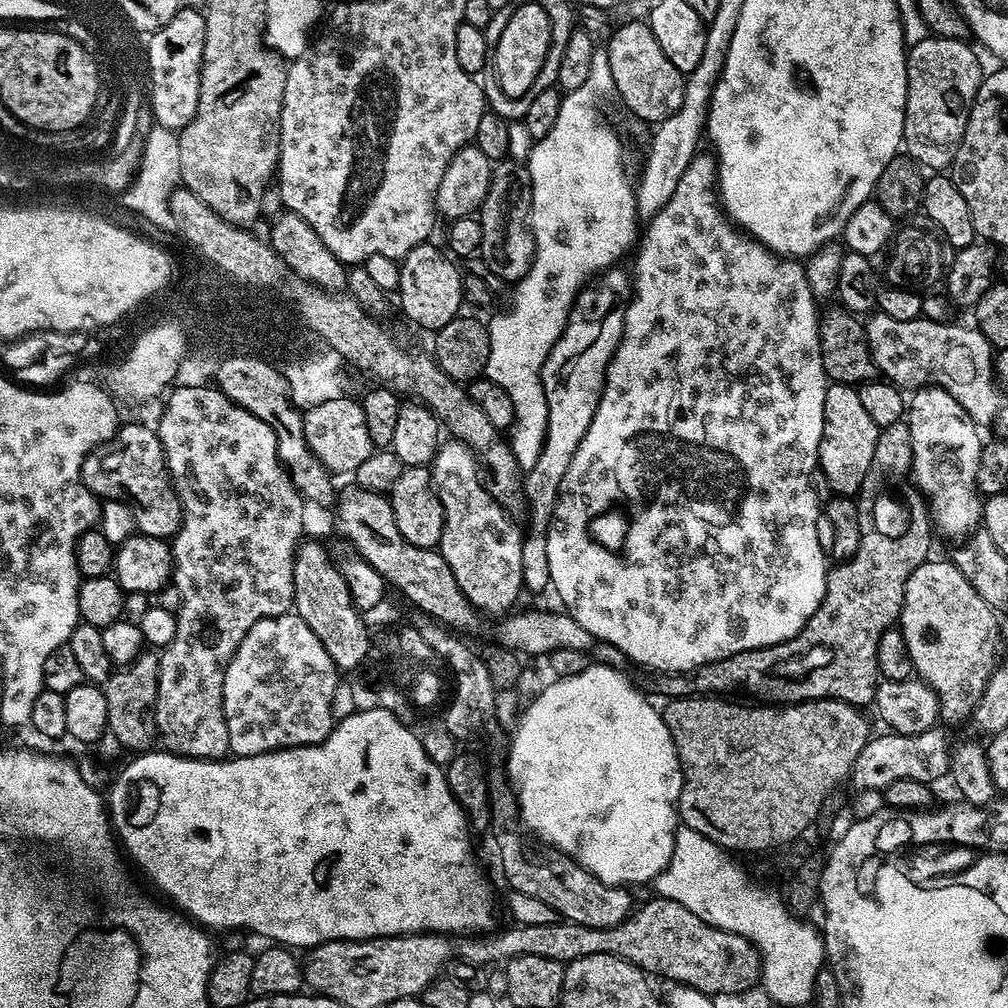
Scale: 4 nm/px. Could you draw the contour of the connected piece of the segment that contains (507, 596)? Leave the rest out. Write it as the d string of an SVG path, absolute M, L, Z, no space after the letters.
M448 438L436 450L436 457L430 465L432 486L444 507L444 529L438 545L442 559L448 563L462 594L481 614L503 617L517 607L516 599L524 588L522 578L522 542L521 529L512 525L513 517L504 511L502 505L484 488L481 469L478 467L471 448L467 448L460 440Z

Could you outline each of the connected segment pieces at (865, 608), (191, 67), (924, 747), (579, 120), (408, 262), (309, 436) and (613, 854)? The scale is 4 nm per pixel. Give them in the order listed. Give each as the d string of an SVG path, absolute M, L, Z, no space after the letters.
M899 420L898 422L894 422L894 426L886 426L885 428L880 429L880 433L878 434L878 442L874 446L874 460L872 462L872 469L868 472L868 479L866 481L866 492L869 492L870 495L876 496L872 500L872 505L869 506L869 508L866 508L866 516L868 519L868 516L872 521L865 523L863 525L864 533L862 534L862 538L860 539L860 545L858 546L858 550L856 553L850 557L850 559L845 560L843 562L837 563L835 567L829 571L828 574L828 581L826 582L826 594L822 598L822 602L818 606L818 610L814 610L814 614L812 617L809 618L809 620L806 622L806 626L802 626L802 630L798 630L798 634L794 634L794 638L790 638L786 642L782 642L781 644L775 644L774 646L766 646L765 648L759 648L758 650L742 650L742 654L730 654L730 658L722 658L718 662L710 662L709 664L703 664L702 666L698 666L695 668L693 672L687 673L687 674L660 674L655 677L656 684L658 687L660 687L660 692L662 695L664 695L664 698L683 698L686 696L711 696L713 698L719 697L721 694L728 694L724 692L757 692L758 695L761 696L761 701L764 702L771 702L773 705L776 706L783 706L785 704L801 704L806 701L810 700L827 700L827 699L834 699L834 700L840 700L840 701L846 701L848 704L853 704L856 707L864 708L865 705L871 705L875 701L876 696L876 686L879 684L880 681L880 675L878 672L878 638L882 638L882 634L885 632L887 628L893 627L899 621L900 619L900 611L902 610L902 606L904 605L904 595L906 594L906 582L910 578L910 574L914 574L914 570L918 570L918 566L922 566L925 562L925 560L929 559L930 553L928 552L932 548L932 536L934 537L934 525L932 522L931 515L928 510L927 503L920 491L919 488L916 487L915 483L910 482L909 476L910 476L910 465L912 462L912 447L910 446L910 430L908 429L907 423L905 423L904 420Z
M181 7L174 14L174 74L170 78L151 78L150 107L151 119L173 130L185 128L196 116L198 96L200 94L200 71L202 50L206 38L203 11L195 8Z
M937 726L913 736L873 735L866 742L862 754L858 754L852 767L850 784L853 784L853 789L878 788L883 790L896 779L916 779L926 785L931 785L932 780L945 779L948 776L950 763L950 743L948 744L948 736L942 728Z
M597 50L594 54L594 62L590 62L590 78L586 78L586 82L582 82L582 86L578 86L578 90L567 93L567 95L561 99L558 119L554 122L554 127L550 129L550 134L546 134L546 138L535 141L532 153L526 161L528 173L530 174L530 182L532 183L532 231L535 234L535 260L532 263L532 269L517 283L515 287L517 290L514 294L510 310L496 315L492 320L489 319L487 323L488 333L490 334L490 355L487 358L485 377L500 386L506 394L509 394L510 400L514 404L515 423L513 423L508 430L508 441L515 461L524 474L532 470L535 463L538 462L538 455L541 453L542 446L545 442L549 414L549 407L546 406L543 381L545 360L549 356L554 342L560 339L562 330L568 324L569 314L572 311L573 305L576 303L576 298L580 295L585 285L597 274L607 272L609 268L619 265L621 263L620 259L622 259L628 251L630 251L629 253L633 251L634 245L638 240L638 230L636 234L636 224L638 225L638 217L636 215L636 193L634 191L633 181L631 179L628 181L628 176L624 173L624 144L620 141L619 134L616 133L610 125L604 124L604 116L600 113L600 103L603 102L604 96L609 95L611 97L613 93L615 93L615 90L614 74L610 74L610 62L608 61L607 51Z
M425 242L414 246L414 250L407 252L403 260L399 261L400 308L406 319L413 320L420 328L429 328L429 333L432 334L439 332L442 326L446 326L446 322L461 315L466 304L464 276L456 269L457 261L443 247L440 248L435 248L432 242Z
M341 394L332 401L307 409L303 418L306 446L321 466L333 474L355 474L358 466L362 466L362 462L366 462L366 458L370 458L374 451L370 430L366 430L364 406L359 399L351 400L348 394Z
M590 663L582 670L582 674L573 676L561 676L553 679L553 684L548 684L532 701L528 704L528 709L520 716L520 721L516 724L516 733L513 731L508 745L508 759L506 761L506 775L508 783L512 785L514 793L514 804L520 807L520 816L524 819L524 824L533 832L541 845L549 849L560 852L564 856L569 856L576 864L581 864L594 878L598 878L607 884L618 884L621 886L633 886L632 884L651 885L662 870L670 862L674 854L674 840L678 827L678 805L680 803L680 791L684 785L684 769L680 767L678 750L674 746L674 738L668 728L636 728L636 724L600 724L600 732L568 732L568 716L620 716L620 720L644 720L644 716L657 716L661 709L656 704L651 704L630 681L624 677L625 673L618 668L611 668L605 664Z

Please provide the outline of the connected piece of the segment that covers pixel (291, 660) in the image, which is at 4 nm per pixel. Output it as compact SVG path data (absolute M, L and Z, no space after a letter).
M285 614L254 622L246 638L242 638L234 658L230 658L222 686L231 755L253 756L276 752L280 748L301 748L307 744L322 743L334 727L332 699L338 683L336 675L336 663L330 654L326 654L326 646L318 642L318 634L306 626L301 616Z

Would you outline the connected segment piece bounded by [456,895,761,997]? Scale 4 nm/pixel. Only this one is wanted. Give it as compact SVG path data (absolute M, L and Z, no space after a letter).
M653 895L651 899L613 928L591 928L557 918L553 924L501 927L483 938L476 934L461 935L456 952L468 964L492 964L488 966L500 966L519 956L567 962L590 954L610 954L638 966L649 977L661 976L664 982L694 986L694 990L702 990L702 994L711 997L750 991L761 983L760 952L742 934L702 922L698 914L686 910L674 898Z

